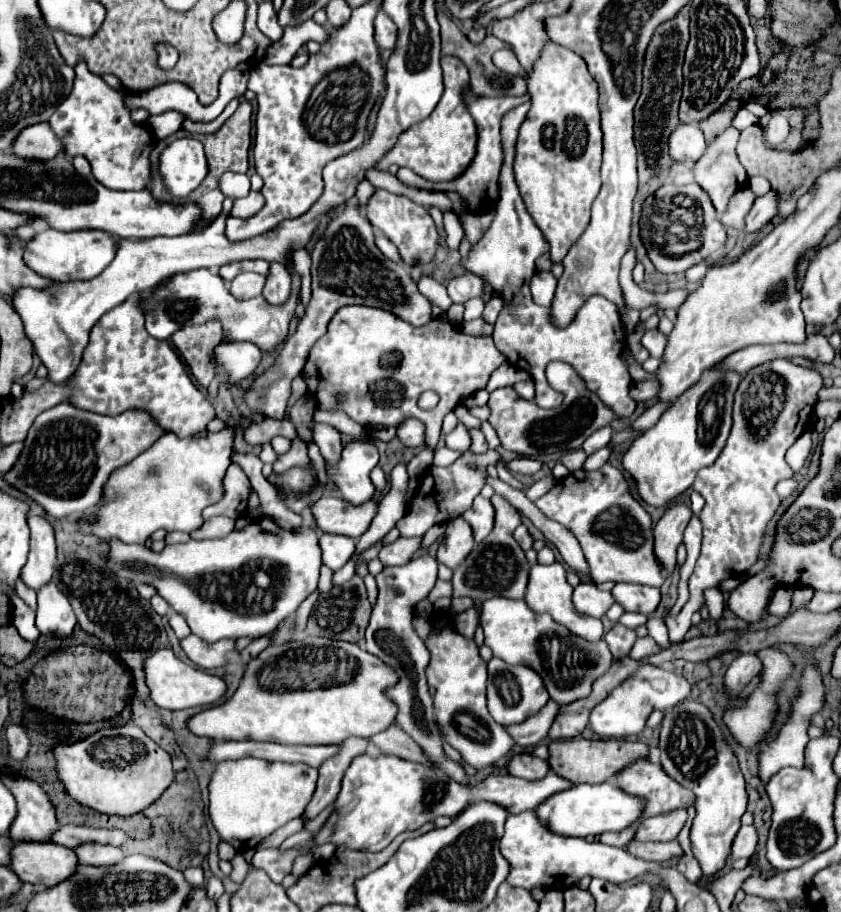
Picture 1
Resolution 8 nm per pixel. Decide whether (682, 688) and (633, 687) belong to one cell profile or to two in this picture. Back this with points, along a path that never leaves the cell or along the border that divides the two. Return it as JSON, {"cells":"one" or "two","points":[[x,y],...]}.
{"cells":"one","points":[[656,697]]}

